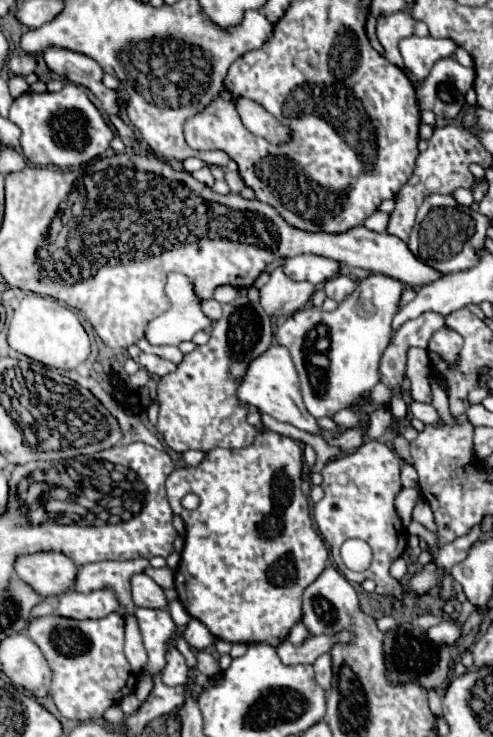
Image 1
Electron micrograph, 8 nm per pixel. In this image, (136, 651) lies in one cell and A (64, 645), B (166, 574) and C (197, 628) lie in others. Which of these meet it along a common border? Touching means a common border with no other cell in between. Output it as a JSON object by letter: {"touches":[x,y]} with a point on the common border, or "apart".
{"A":{"touches":[123,647]},"B":"apart","C":"apart"}

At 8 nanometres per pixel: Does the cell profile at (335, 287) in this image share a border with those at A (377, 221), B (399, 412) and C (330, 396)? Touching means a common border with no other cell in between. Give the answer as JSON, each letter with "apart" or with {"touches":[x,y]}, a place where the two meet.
{"A":"apart","B":"apart","C":{"touches":[350,293]}}

